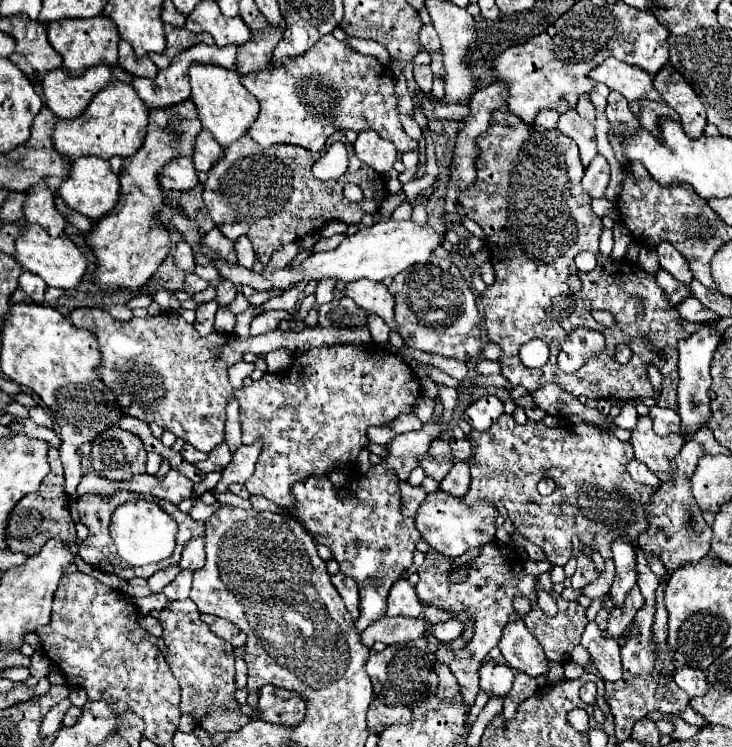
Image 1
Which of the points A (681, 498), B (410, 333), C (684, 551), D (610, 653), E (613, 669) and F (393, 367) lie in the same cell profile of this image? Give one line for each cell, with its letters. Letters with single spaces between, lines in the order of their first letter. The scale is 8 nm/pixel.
A C
B
D E
F

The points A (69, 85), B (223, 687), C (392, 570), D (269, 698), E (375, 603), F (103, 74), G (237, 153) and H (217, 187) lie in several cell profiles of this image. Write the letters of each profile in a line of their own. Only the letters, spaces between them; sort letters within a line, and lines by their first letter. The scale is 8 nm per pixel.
A F
B
C E
D
G H

